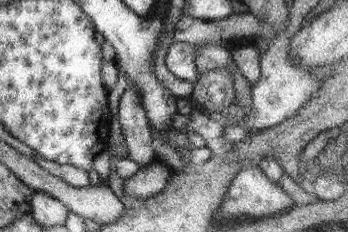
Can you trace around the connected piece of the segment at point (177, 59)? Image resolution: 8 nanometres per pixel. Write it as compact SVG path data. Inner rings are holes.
M173 40L165 54L165 64L169 72L173 76L188 80L194 85L201 74L201 72L197 72L194 58L196 57L196 50L203 45L205 45L205 42L202 42L202 44L188 44Z

